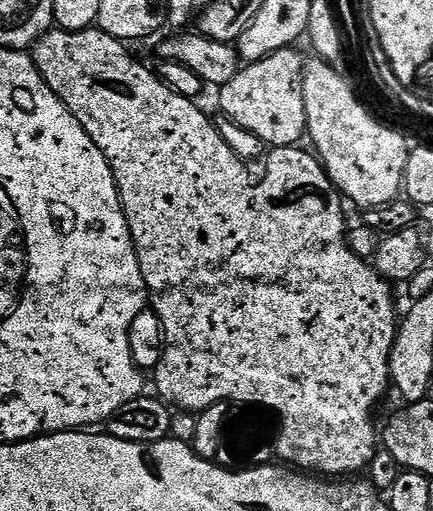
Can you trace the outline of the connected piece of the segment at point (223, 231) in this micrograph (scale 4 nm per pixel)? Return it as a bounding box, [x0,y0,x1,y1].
[33,29,397,477]

